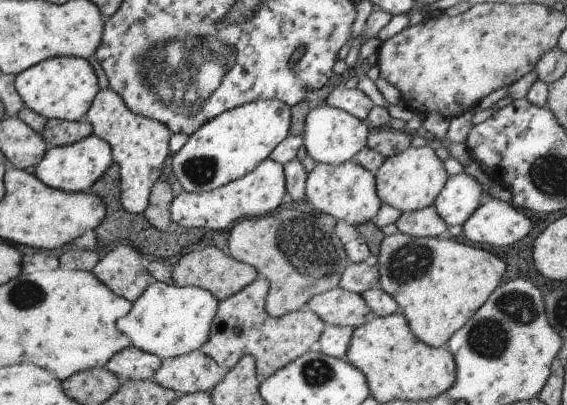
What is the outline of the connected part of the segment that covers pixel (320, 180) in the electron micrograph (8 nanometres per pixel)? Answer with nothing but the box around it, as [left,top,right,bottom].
[305,159,382,226]

